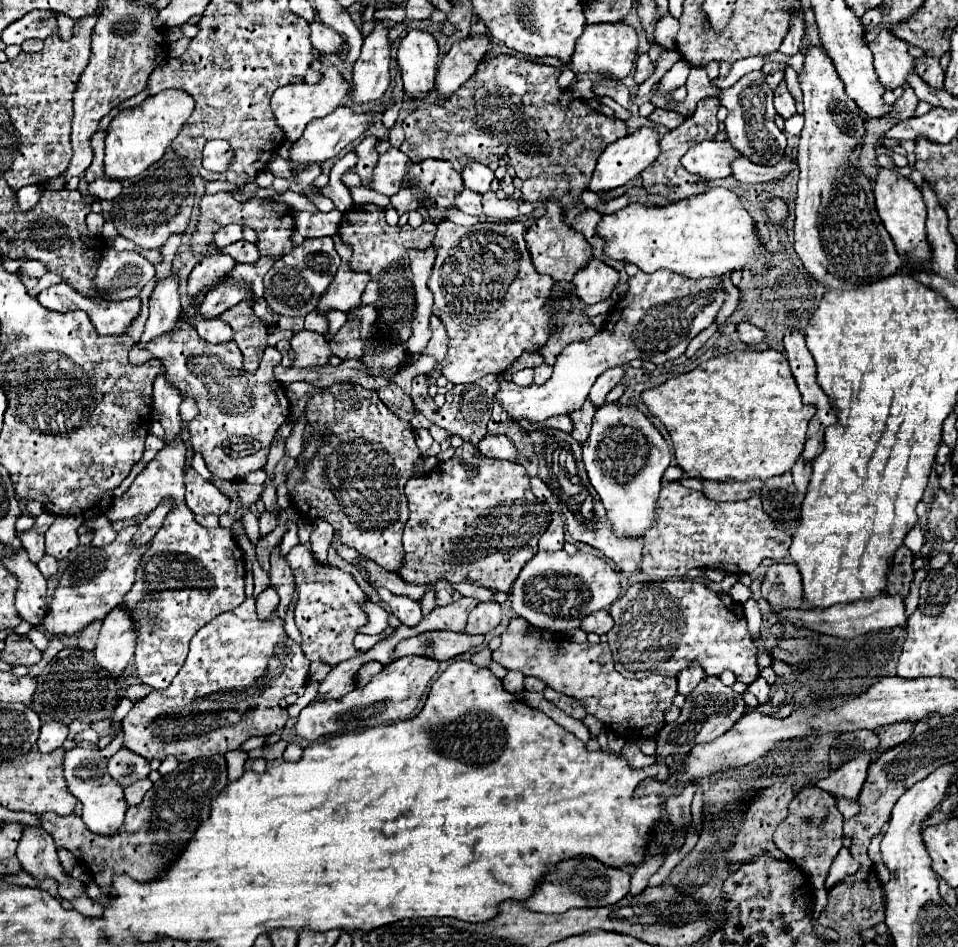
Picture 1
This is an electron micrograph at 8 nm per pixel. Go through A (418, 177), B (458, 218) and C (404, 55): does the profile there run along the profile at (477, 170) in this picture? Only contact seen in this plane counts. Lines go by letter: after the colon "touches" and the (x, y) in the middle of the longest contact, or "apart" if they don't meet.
A: touches (461, 180)
B: apart
C: apart

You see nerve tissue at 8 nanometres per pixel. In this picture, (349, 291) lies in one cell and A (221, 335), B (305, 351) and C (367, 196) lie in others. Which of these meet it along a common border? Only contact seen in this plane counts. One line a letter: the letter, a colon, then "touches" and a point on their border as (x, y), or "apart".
A: apart
B: apart
C: apart

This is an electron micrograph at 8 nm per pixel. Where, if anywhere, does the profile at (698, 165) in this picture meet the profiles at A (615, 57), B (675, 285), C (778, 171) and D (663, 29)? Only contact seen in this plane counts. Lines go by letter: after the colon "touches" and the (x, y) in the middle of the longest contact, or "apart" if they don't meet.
A: apart
B: apart
C: touches (729, 161)
D: apart

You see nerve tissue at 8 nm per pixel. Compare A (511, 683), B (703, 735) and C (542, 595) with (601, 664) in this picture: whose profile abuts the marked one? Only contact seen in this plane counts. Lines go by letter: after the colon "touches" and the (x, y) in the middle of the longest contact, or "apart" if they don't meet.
A: touches (518, 671)
B: touches (660, 730)
C: touches (539, 627)

